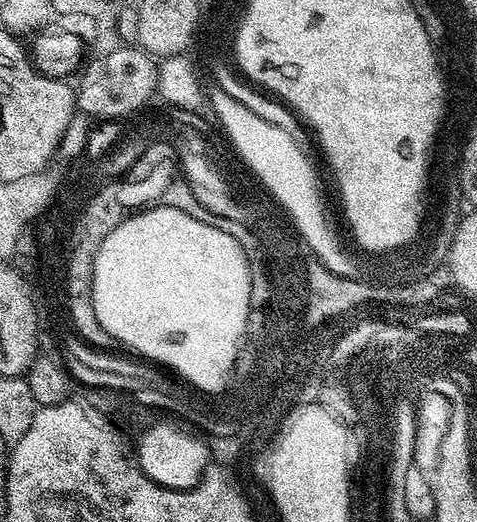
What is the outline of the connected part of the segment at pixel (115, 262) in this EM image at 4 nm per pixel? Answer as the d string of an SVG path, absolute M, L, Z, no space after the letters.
M150 207L127 216L125 221L103 241L94 261L94 310L96 319L100 321L100 329L107 338L119 341L119 346L138 345L142 353L150 353L150 357L162 357L162 361L170 361L190 381L198 381L198 385L206 385L206 389L218 389L222 383L223 374L228 373L231 356L235 354L236 343L240 342L240 335L244 323L248 319L250 310L250 294L252 292L252 269L244 255L240 243L232 239L232 235L224 235L224 231L216 231L216 227L208 227L208 223L200 223L192 219L192 215L184 215L184 211L167 207Z

